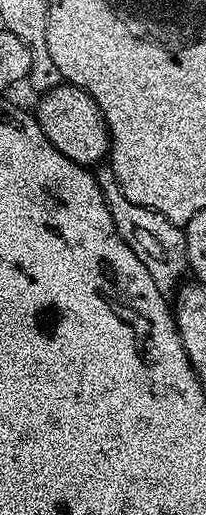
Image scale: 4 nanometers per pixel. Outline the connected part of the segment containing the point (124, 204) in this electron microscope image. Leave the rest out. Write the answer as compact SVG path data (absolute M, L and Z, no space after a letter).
M122 197L108 198L107 208L117 225L117 233L123 238L125 245L129 245L133 253L137 253L141 265L149 269L149 277L153 277L157 289L164 293L174 292L184 278L183 271L185 275L188 270L187 236L184 228L180 224L171 223L148 207L133 205L133 201Z

